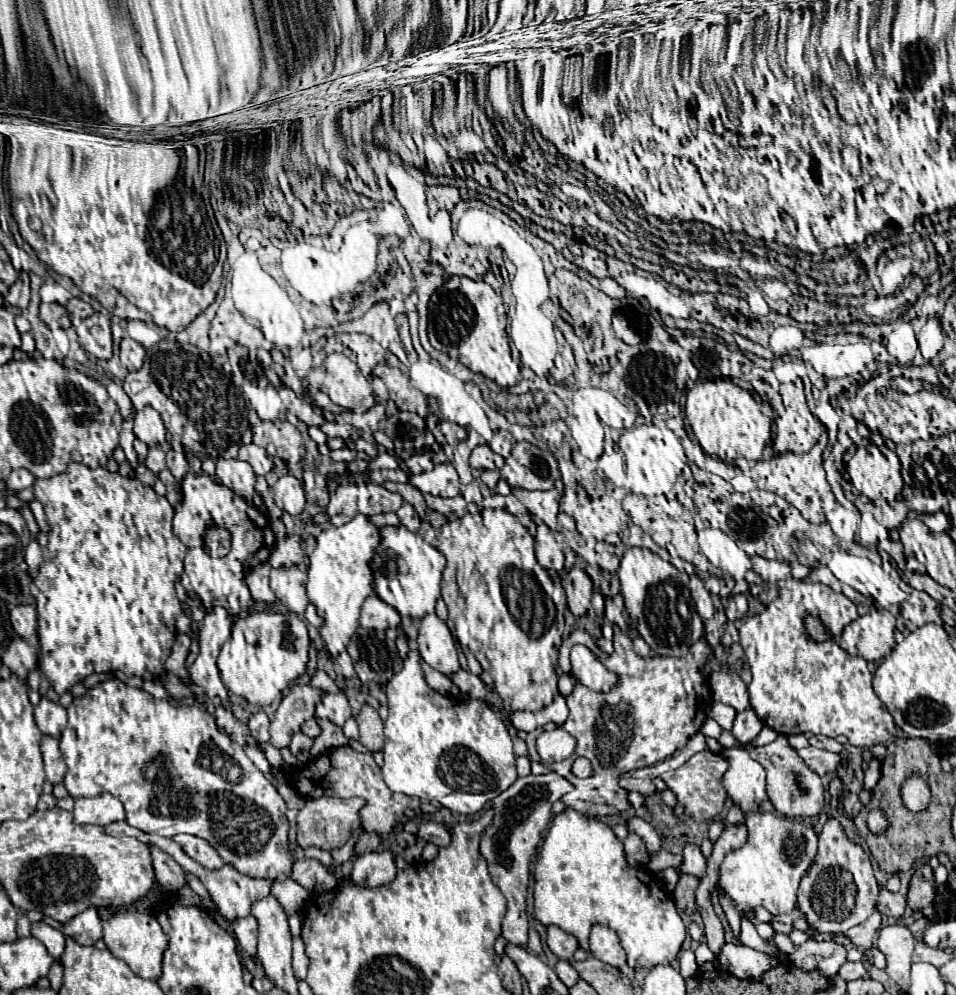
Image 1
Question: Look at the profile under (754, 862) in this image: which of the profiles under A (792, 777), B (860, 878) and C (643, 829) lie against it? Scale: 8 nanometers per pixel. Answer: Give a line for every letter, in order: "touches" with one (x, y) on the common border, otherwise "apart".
A: touches (788, 816)
B: touches (807, 871)
C: apart

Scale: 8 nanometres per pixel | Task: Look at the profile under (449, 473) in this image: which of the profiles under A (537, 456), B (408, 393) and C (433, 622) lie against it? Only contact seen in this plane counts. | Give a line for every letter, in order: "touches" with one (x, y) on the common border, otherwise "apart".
A: apart
B: apart
C: apart

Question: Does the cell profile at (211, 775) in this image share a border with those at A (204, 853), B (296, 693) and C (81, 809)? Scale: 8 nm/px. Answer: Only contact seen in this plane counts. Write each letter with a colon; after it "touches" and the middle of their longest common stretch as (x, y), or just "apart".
A: touches (202, 839)
B: apart
C: touches (108, 793)

